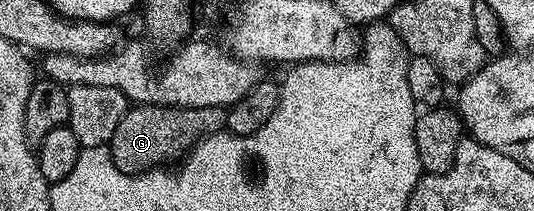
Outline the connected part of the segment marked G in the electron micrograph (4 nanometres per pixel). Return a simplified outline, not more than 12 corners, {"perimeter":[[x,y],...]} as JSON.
{"perimeter":[[128,107],[110,142],[130,176],[224,131],[221,108]]}

